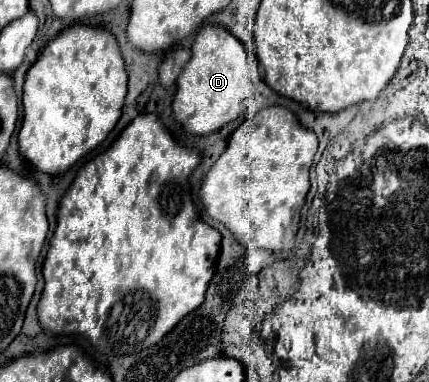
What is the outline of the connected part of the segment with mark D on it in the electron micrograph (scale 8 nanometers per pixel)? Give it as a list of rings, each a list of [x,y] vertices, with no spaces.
[[[206,24],[200,28],[192,58],[178,76],[178,90],[172,102],[174,118],[188,134],[206,136],[218,132],[224,124],[236,120],[254,102],[254,90],[248,72],[248,52],[244,44],[224,26]]]

